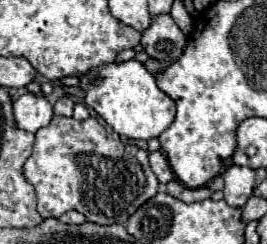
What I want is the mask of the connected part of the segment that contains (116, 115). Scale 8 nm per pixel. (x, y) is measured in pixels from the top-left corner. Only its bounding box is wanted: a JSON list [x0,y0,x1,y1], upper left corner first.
[80,60,176,140]

